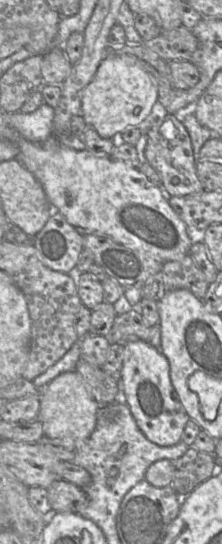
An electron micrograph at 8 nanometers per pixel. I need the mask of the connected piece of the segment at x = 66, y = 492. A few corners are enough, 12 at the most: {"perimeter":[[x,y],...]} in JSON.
{"perimeter":[[64,479],[47,488],[57,513],[81,512],[84,489]]}

